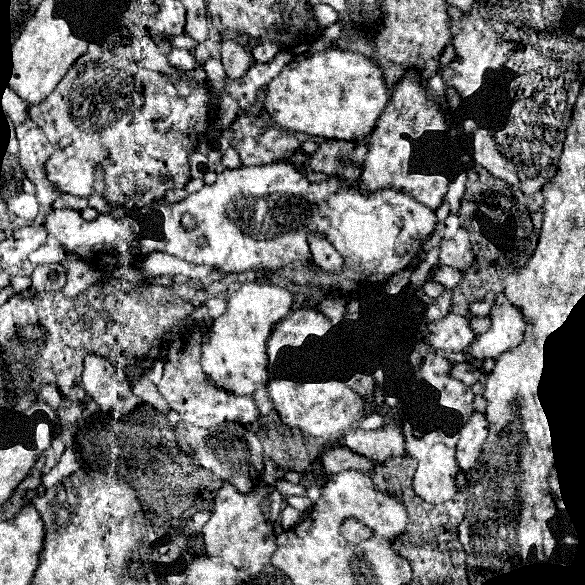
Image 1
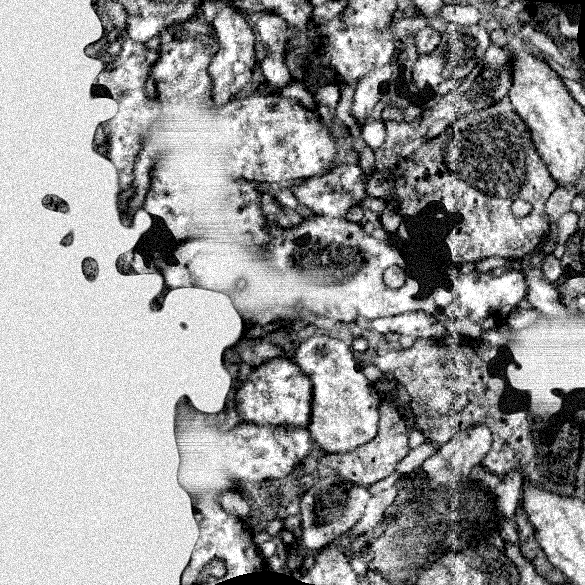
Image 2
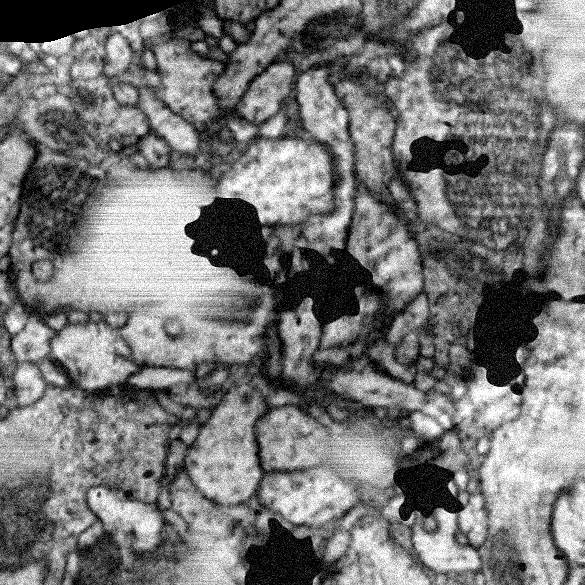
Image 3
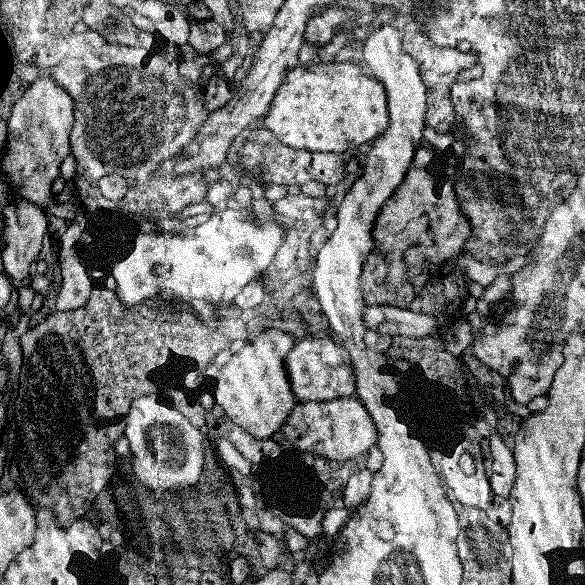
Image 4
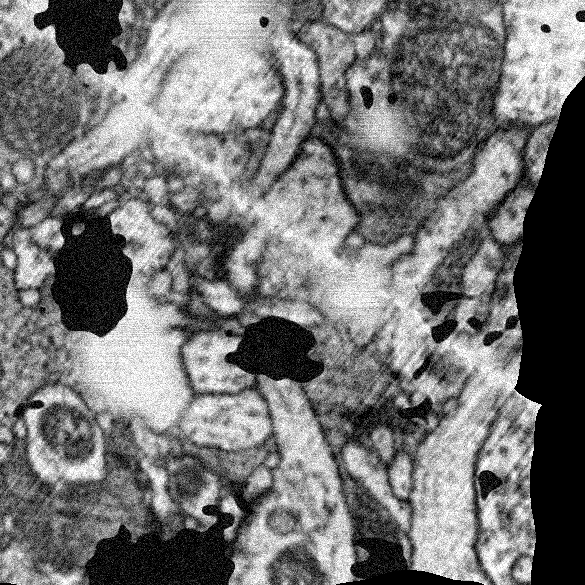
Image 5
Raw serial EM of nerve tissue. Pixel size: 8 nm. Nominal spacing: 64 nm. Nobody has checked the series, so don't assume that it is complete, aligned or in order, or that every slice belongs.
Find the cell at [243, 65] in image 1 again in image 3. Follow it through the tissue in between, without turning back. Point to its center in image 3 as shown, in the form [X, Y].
[183, 137]

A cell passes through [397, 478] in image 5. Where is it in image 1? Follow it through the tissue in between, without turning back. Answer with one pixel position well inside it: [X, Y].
[473, 435]

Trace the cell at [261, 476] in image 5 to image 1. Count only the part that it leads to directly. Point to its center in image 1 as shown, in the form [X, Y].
[337, 460]

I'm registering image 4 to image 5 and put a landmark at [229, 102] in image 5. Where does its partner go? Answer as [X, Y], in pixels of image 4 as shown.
[331, 124]

